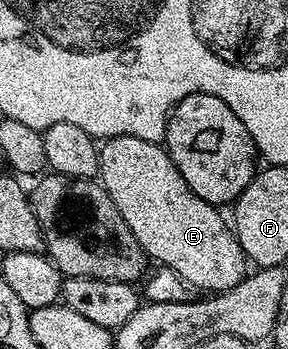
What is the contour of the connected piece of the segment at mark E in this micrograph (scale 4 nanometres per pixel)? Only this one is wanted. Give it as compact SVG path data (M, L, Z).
M115 136L106 138L99 146L99 181L101 187L111 196L115 208L119 208L119 216L127 220L127 228L131 228L131 236L139 240L154 263L174 270L190 287L201 289L201 292L220 292L235 288L247 276L247 259L239 240L233 235L232 225L221 215L218 207L207 200L195 196L191 188L187 188L187 180L175 168L169 151L164 145L139 140L135 136Z

